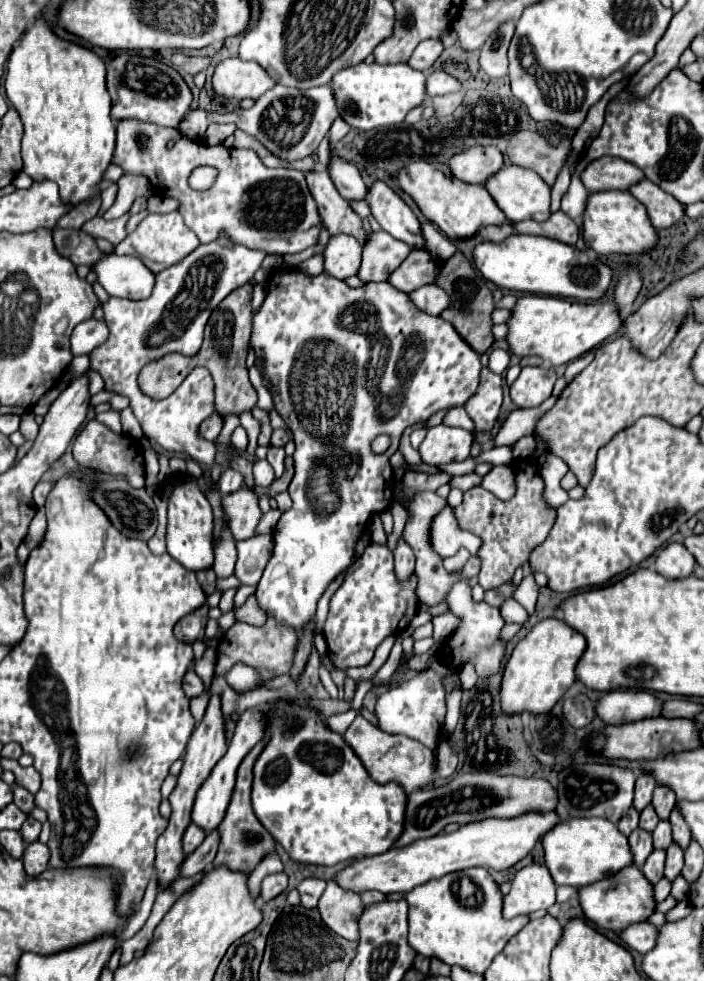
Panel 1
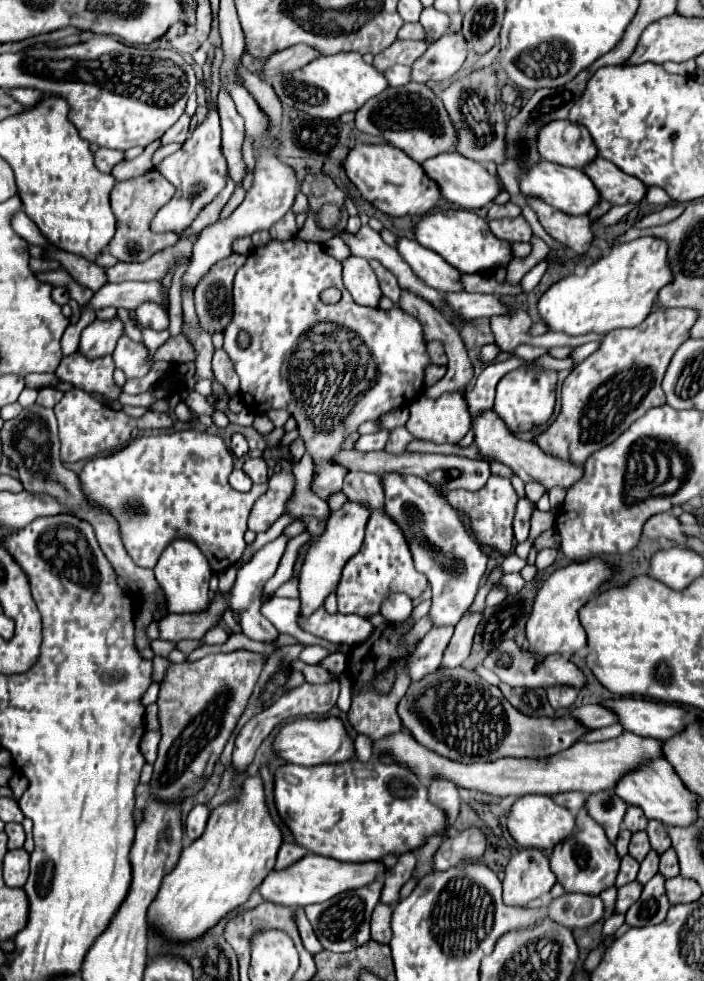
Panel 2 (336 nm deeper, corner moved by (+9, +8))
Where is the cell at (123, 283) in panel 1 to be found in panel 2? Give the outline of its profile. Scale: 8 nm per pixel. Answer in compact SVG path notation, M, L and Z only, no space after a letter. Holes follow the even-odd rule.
M144 302L142 306L136 308L136 316L138 320L142 322L142 326L146 328L152 328L156 332L162 332L162 330L168 330L170 326L170 318L168 318L168 312L164 312L158 304L154 302Z

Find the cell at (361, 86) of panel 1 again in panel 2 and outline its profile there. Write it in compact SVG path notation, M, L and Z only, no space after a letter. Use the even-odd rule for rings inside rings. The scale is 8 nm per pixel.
M346 52L334 56L322 56L310 64L294 70L292 74L280 74L272 78L272 88L284 106L302 110L316 118L340 118L344 112L356 112L364 102L378 96L388 88L386 78L374 66L362 60L362 54Z

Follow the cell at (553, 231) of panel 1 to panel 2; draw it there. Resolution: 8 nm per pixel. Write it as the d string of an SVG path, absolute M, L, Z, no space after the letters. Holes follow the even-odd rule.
M524 216L518 218L500 218L500 220L488 220L490 232L506 242L530 242L532 230L530 224L524 220Z

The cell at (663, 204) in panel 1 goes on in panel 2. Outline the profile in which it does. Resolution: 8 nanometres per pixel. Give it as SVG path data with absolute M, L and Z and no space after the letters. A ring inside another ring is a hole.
M596 158L596 162L584 166L582 172L590 176L592 184L598 188L600 198L608 200L612 206L640 202L646 196L644 182L624 174L620 168L610 164L610 160Z

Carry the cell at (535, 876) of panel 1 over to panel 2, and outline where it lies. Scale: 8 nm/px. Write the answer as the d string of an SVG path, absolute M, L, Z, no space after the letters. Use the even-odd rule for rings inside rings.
M520 850L514 854L506 866L504 876L504 902L508 906L522 906L542 894L548 894L556 884L556 876L550 870L544 852Z

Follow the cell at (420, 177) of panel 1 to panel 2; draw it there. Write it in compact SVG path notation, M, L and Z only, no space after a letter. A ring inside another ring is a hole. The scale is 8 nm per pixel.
M356 144L348 152L342 166L346 170L346 176L358 188L360 196L384 214L390 214L390 216L420 214L422 216L430 212L438 204L438 200L442 200L436 184L428 176L424 176L422 166L390 144Z

